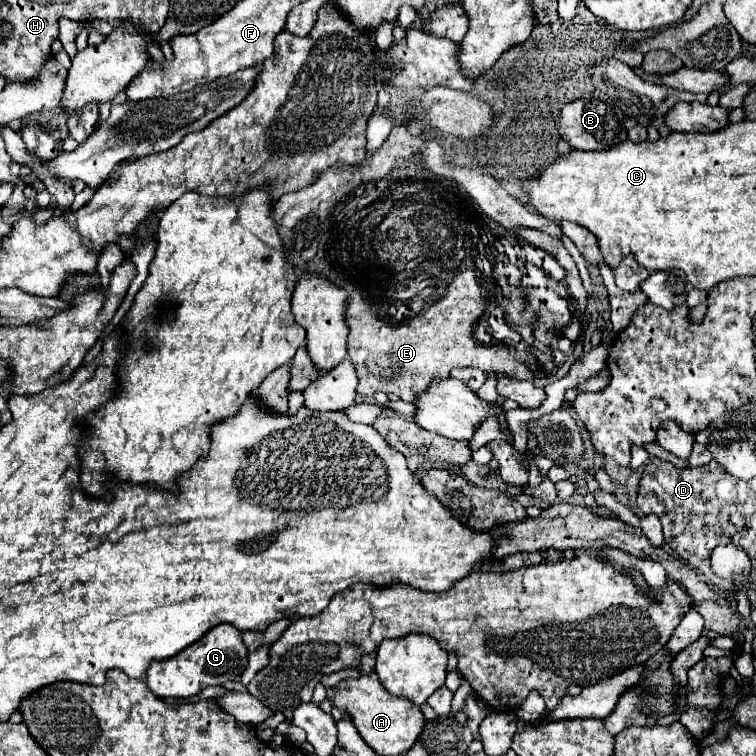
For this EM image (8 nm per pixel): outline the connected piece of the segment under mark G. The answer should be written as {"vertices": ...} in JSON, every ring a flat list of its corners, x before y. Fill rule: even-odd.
{"vertices":[[223,623,213,627,199,643,189,645,177,657,153,661,153,665,147,669,147,685,157,697,193,697,201,693,205,687,211,685,223,685,231,679,239,679,243,669,247,667,247,647,243,645,241,631,237,631,233,625]]}

